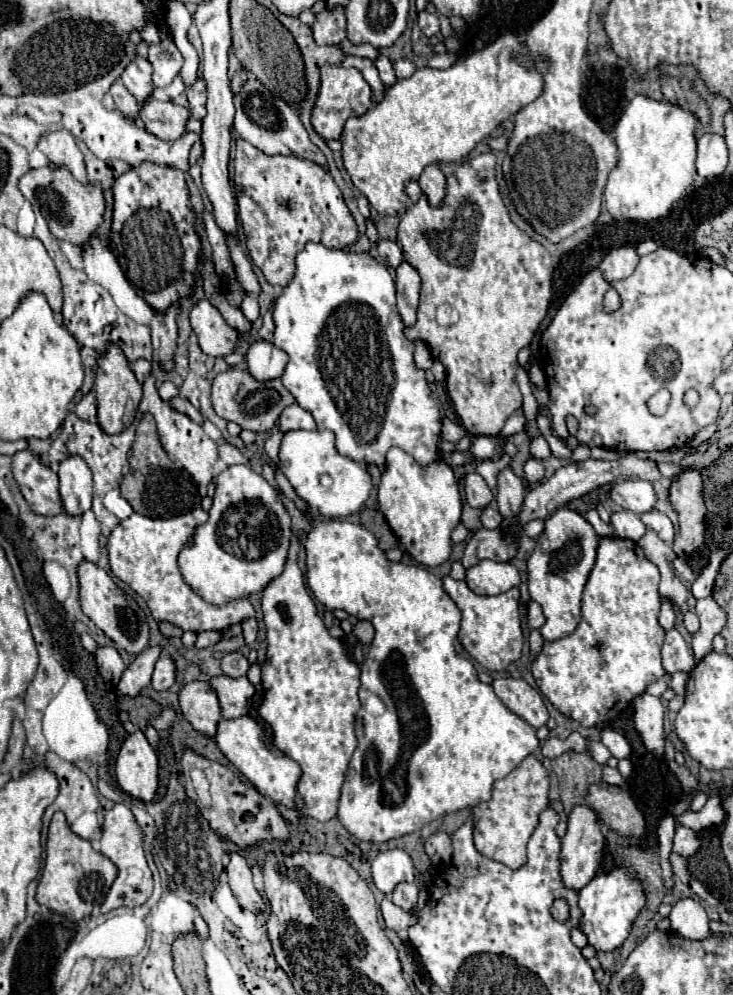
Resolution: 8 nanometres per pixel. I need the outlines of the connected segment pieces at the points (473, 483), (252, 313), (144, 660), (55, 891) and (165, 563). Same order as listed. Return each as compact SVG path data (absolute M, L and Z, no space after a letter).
M477 472L465 474L463 484L465 484L465 498L467 498L469 506L485 508L493 500L493 494L491 494L489 486L485 484L485 480Z
M245 296L245 298L243 298L243 304L241 304L241 310L243 310L245 318L255 320L255 318L257 318L257 310L259 310L259 308L257 308L257 300Z
M159 646L145 650L125 668L121 680L115 686L117 696L137 696L151 682L151 674L153 674L153 666L159 658L159 650L161 650Z
M55 812L47 832L45 866L37 886L37 902L47 906L49 912L67 916L71 922L81 922L91 916L95 904L101 904L117 876L115 864L101 852L93 850L89 840L71 832L63 812Z
M195 508L187 514L173 516L173 518L147 518L141 514L131 514L129 518L121 520L117 528L107 538L107 556L111 564L111 572L123 580L129 588L133 588L149 606L153 618L157 622L169 622L183 632L191 630L195 634L215 630L225 632L233 624L241 624L255 616L255 610L249 600L233 600L223 608L217 608L205 600L201 600L181 578L177 568L177 554L183 544L191 540L195 526L207 520L207 512Z

